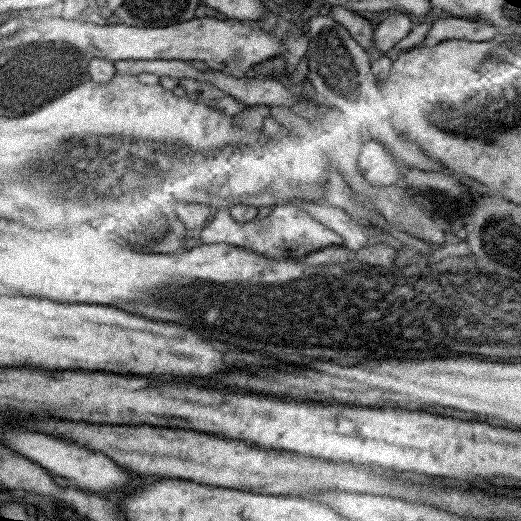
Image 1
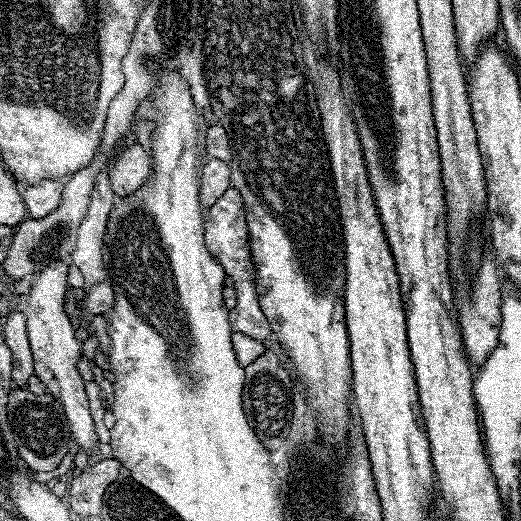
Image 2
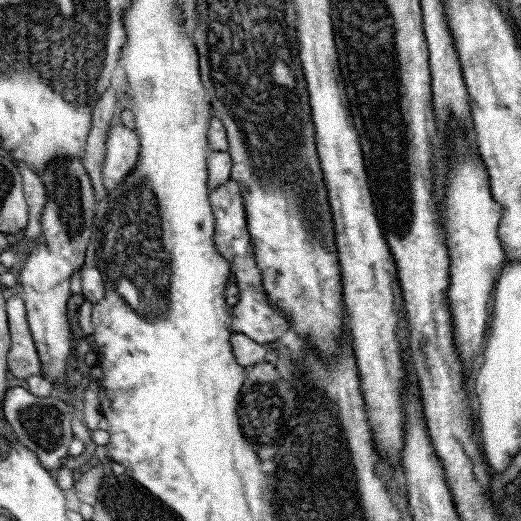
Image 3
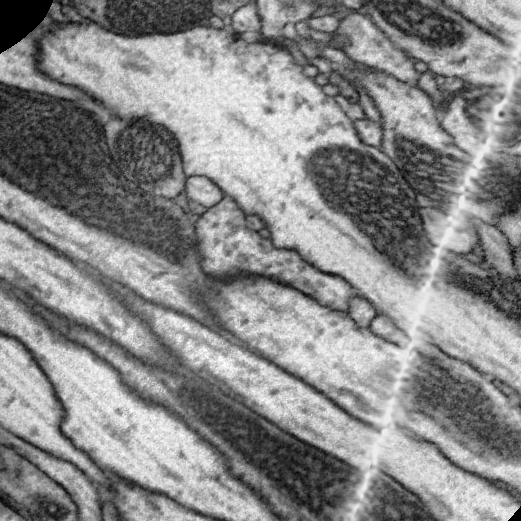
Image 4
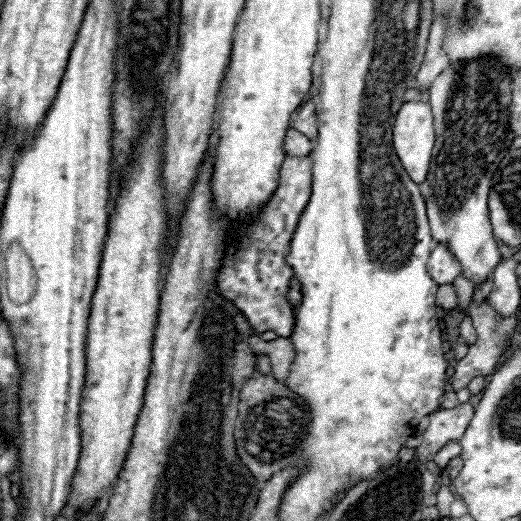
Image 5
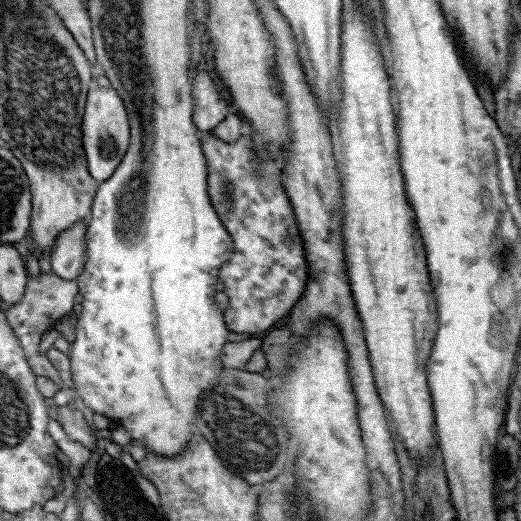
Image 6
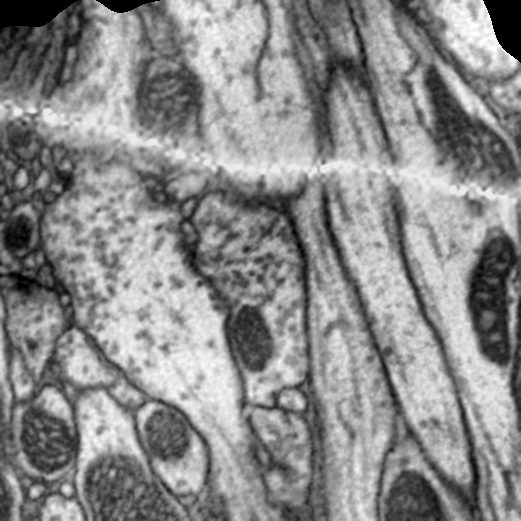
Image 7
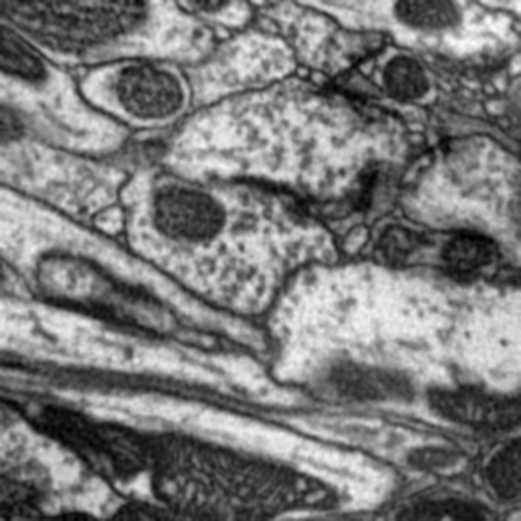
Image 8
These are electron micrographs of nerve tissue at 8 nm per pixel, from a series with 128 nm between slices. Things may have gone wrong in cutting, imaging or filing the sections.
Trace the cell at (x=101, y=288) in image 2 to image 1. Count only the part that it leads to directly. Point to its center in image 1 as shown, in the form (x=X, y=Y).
(x=253, y=119)

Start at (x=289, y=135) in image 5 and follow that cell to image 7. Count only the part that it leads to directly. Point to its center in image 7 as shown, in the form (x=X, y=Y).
(x=292, y=398)

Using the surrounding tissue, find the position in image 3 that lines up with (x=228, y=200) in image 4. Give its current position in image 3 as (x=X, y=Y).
(x=232, y=329)

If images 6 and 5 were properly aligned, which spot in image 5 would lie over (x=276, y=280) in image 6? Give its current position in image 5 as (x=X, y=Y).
(x=244, y=280)

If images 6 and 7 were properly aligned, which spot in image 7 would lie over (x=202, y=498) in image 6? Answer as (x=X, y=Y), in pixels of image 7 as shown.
(x=111, y=75)

